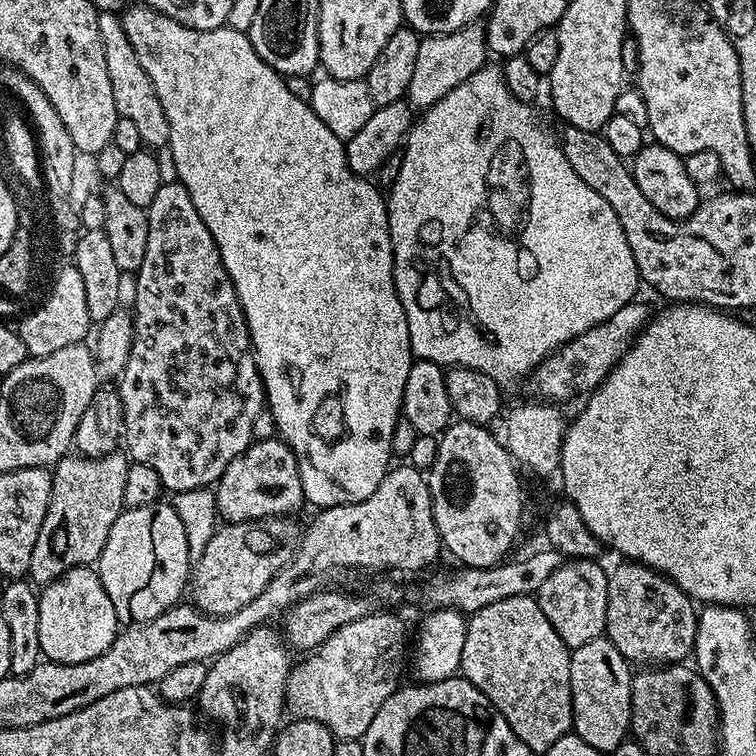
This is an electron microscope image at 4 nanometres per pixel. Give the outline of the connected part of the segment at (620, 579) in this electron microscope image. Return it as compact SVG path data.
M620 562L616 569L608 572L608 597L606 598L606 622L604 632L610 643L622 653L624 659L636 666L667 666L681 663L678 658L678 634L690 632L696 636L697 609L694 601L673 580L655 572L645 564Z

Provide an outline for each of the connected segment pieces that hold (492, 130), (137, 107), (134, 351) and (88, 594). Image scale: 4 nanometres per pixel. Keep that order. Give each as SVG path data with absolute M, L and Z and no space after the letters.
M485 66L485 67L482 67L482 68L480 68L480 69L479 69L479 70L477 70L477 72L476 72L476 73L474 73L474 74L473 74L473 76L471 76L471 77L470 77L470 79L468 79L468 80L467 80L467 81L466 81L466 83L464 83L464 84L459 84L459 85L458 85L458 86L454 86L454 90L450 90L450 94L446 94L446 95L445 95L445 96L443 96L443 97L442 97L442 99L440 99L440 100L439 100L439 101L438 101L438 102L434 102L434 106L430 106L430 107L429 107L429 108L426 108L426 109L423 109L423 112L422 112L422 115L421 115L421 116L424 116L424 117L422 117L422 118L421 118L421 120L420 120L420 117L419 117L419 119L417 119L417 120L416 120L416 121L415 121L415 123L413 123L413 126L412 126L412 129L411 129L411 130L409 130L409 132L408 132L408 134L407 134L407 137L406 137L406 143L405 143L405 144L404 144L404 145L403 145L403 148L402 148L402 153L403 153L403 152L404 152L404 157L402 157L402 158L401 158L401 160L400 160L400 169L398 169L398 170L397 170L397 172L396 172L396 181L394 181L394 182L393 182L393 184L392 184L392 193L391 193L391 192L390 192L390 191L389 191L389 192L388 192L388 193L387 193L387 196L386 196L386 203L387 203L387 205L388 205L388 225L389 225L389 226L390 226L390 238L391 238L391 239L392 239L392 273L393 273L393 274L394 274L394 278L395 278L395 279L396 279L396 280L397 280L397 281L398 281L398 282L400 282L400 281L403 281L403 280L404 280L404 272L408 272L408 271L412 271L412 281L410 281L410 282L409 282L409 284L408 284L408 288L409 288L409 289L408 289L408 288L407 288L407 286L406 286L406 285L404 285L404 282L400 282L400 283L397 283L397 285L396 285L396 289L397 289L397 290L398 290L398 298L399 298L399 299L400 299L400 301L401 301L401 302L402 302L402 306L403 306L403 307L404 307L404 309L405 309L405 310L406 310L406 318L407 318L407 319L408 319L408 329L409 329L409 330L410 330L410 346L411 346L411 347L412 347L412 355L413 355L413 357L416 357L416 358L419 358L419 359L422 359L422 360L429 360L429 361L430 361L430 362L434 362L434 363L435 363L435 364L438 364L438 365L441 365L441 366L459 366L459 367L461 367L461 368L473 368L473 369L474 369L474 370L482 370L482 374L490 374L490 378L494 378L494 379L495 379L495 380L496 380L496 383L497 383L497 384L499 384L499 385L501 385L501 386L504 386L504 385L507 385L507 384L506 384L506 382L507 382L507 380L520 380L520 379L522 379L522 378L523 378L523 376L524 376L524 379L525 379L525 377L527 377L527 376L528 376L528 375L529 375L529 374L531 374L531 372L533 372L533 370L534 370L534 369L535 369L535 368L536 368L536 367L538 367L538 366L539 366L539 364L540 364L540 363L542 363L542 361L544 361L544 359L545 359L545 358L547 358L547 356L551 356L551 355L552 355L552 353L553 353L553 352L555 352L555 351L557 351L557 350L559 350L559 348L561 348L561 346L562 346L562 345L564 345L564 344L569 344L569 342L570 342L570 341L572 341L572 340L573 340L573 339L574 339L574 337L576 337L576 336L577 336L577 335L578 335L578 334L582 334L582 333L583 333L583 332L585 332L585 331L586 331L586 330L590 330L590 329L591 329L591 328L593 328L593 327L594 327L594 326L598 326L598 325L599 325L599 324L601 324L601 323L602 323L602 322L606 322L606 321L607 321L607 320L608 320L608 319L610 319L610 318L611 318L611 316L613 316L613 315L614 315L614 314L618 314L618 310L622 310L622 306L626 306L626 305L627 305L627 304L631 304L631 303L633 303L633 301L635 301L635 300L636 300L636 299L637 299L637 296L636 296L636 291L638 291L638 290L639 290L639 288L642 288L642 281L641 281L641 278L640 278L640 271L639 271L639 270L638 270L638 266L637 266L637 265L636 265L636 263L635 263L635 262L634 262L634 254L630 254L630 242L626 242L626 234L625 234L625 233L624 233L624 231L623 231L623 230L622 230L622 222L618 222L618 214L614 214L614 210L610 210L610 202L606 202L606 198L602 198L602 197L600 197L600 196L599 196L599 194L598 194L598 193L596 193L596 191L595 191L595 190L590 190L590 186L586 186L586 182L582 182L582 178L578 178L578 174L574 174L574 166L570 166L570 162L566 162L566 154L565 154L565 153L564 153L564 151L563 151L563 150L562 150L562 146L561 146L561 145L560 145L560 141L559 141L559 139L557 139L557 137L556 137L556 136L555 136L555 135L553 135L553 136L551 136L551 134L550 134L550 133L548 133L548 132L547 132L547 130L546 130L546 129L544 129L544 128L543 128L543 126L542 126L542 125L540 125L540 120L539 120L539 118L538 118L538 117L536 117L536 112L535 112L535 111L536 111L536 110L537 110L537 109L536 109L536 108L535 108L535 107L533 107L533 105L531 105L531 104L527 104L527 103L526 103L526 102L518 102L518 98L514 98L514 94L510 94L510 90L509 90L509 89L508 89L508 87L507 87L507 86L506 86L506 82L505 82L505 81L504 81L504 73L503 73L503 71L501 71L501 69L500 69L500 68L499 68L499 67L496 67L496 68L491 68L491 66Z
M100 12L98 31L106 54L107 73L113 87L111 98L117 102L118 115L134 122L138 134L142 134L142 145L152 150L163 149L170 138L170 126L166 122L162 102L158 102L158 94L150 78L144 73L142 66L138 66L138 58L120 25L120 16L116 12Z
M179 182L161 183L154 202L146 210L148 213L148 237L143 240L146 246L146 258L142 258L140 271L136 273L138 282L138 298L131 313L133 330L133 346L130 348L129 361L126 362L123 375L119 377L118 393L121 404L124 407L124 428L122 444L127 455L137 464L145 464L153 470L158 470L158 478L165 489L172 494L195 493L197 490L207 489L215 485L220 475L248 449L253 443L252 431L254 430L254 418L265 411L266 401L264 398L264 381L261 380L256 369L256 357L250 338L248 323L246 322L241 302L237 292L230 282L230 276L226 273L226 266L222 264L221 254L214 242L210 230L206 230L206 222L198 218L198 210L194 210L194 202L190 202L190 194Z
M85 566L63 572L52 583L43 585L39 598L38 642L41 653L51 663L90 662L115 642L118 621L110 594L106 594L100 581L99 571Z

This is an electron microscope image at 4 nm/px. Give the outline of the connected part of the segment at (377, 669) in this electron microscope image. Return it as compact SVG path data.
M390 610L377 611L360 620L354 620L342 626L326 638L324 644L309 655L300 665L293 667L288 673L288 681L284 687L286 708L292 716L302 720L313 720L326 726L336 738L342 740L363 739L370 722L381 708L386 698L393 695L399 687L403 664L406 664L408 644L406 648L406 626L403 620L390 613Z

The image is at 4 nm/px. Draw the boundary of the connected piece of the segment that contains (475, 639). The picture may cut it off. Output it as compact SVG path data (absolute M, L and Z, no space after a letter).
M535 595L502 598L502 602L490 602L482 610L467 617L465 646L462 648L459 671L477 690L486 694L490 702L510 722L510 730L518 734L533 754L546 754L554 742L569 735L572 727L572 691L570 690L570 658L572 653L558 638L558 630L550 626L550 618L542 614Z

